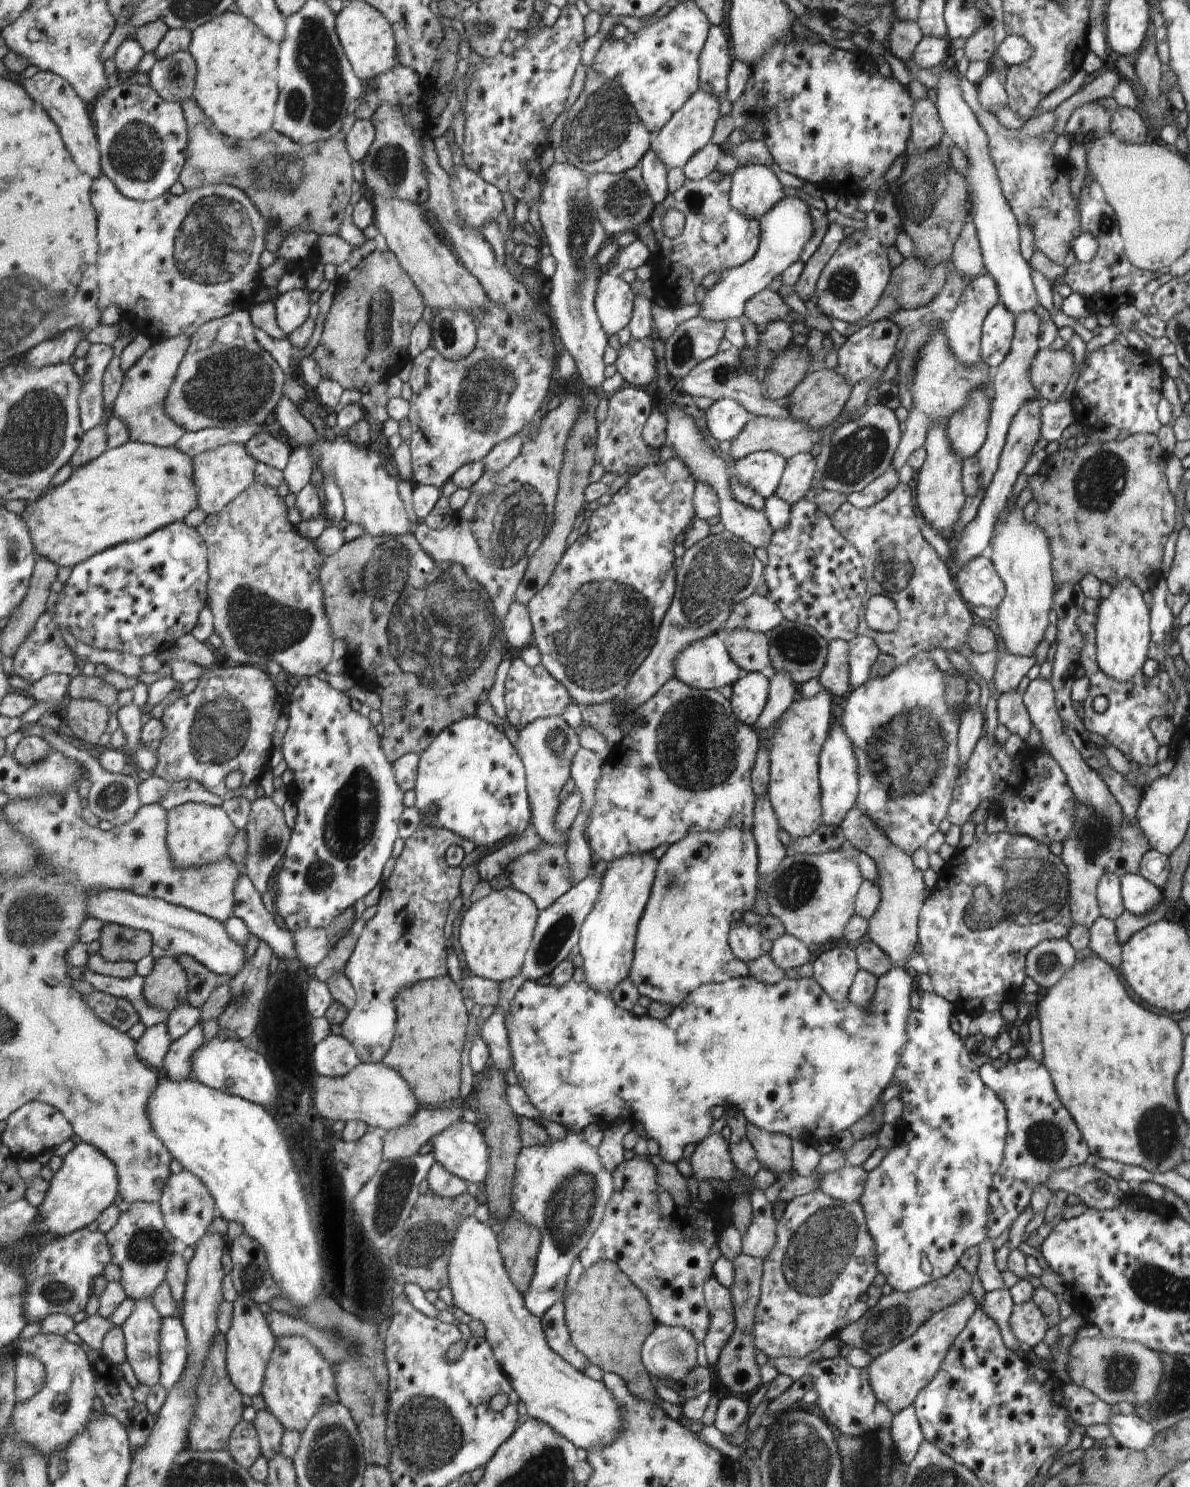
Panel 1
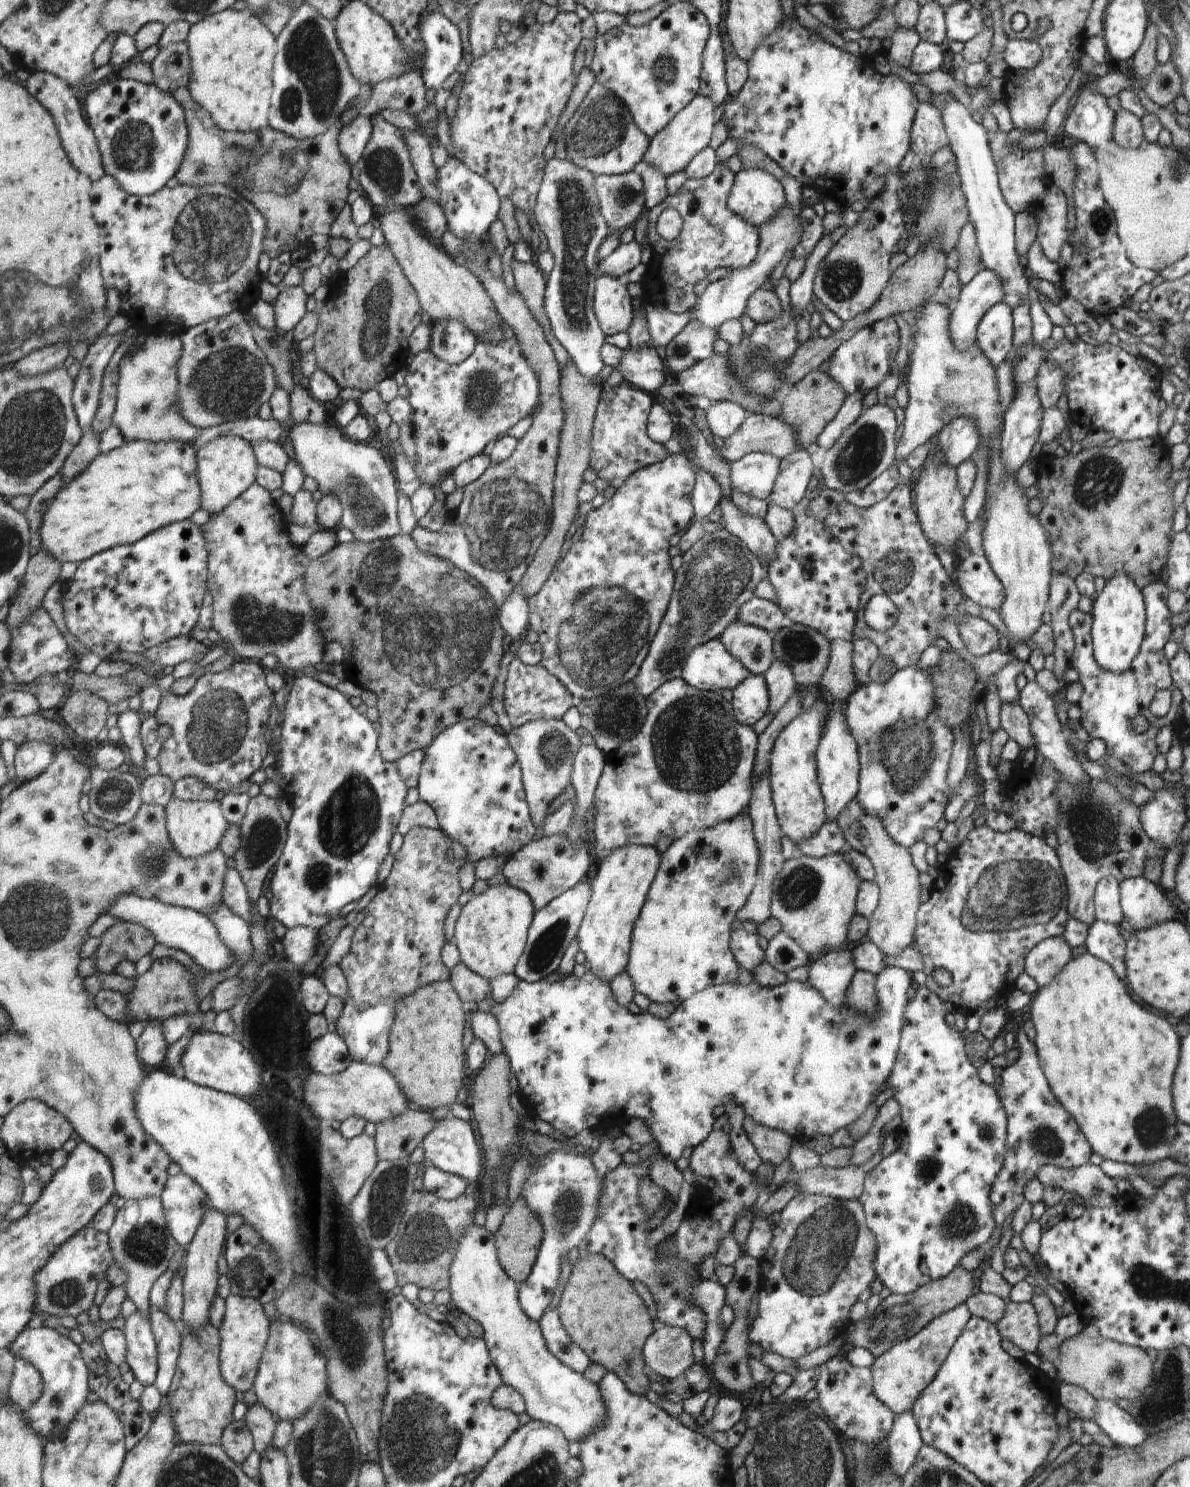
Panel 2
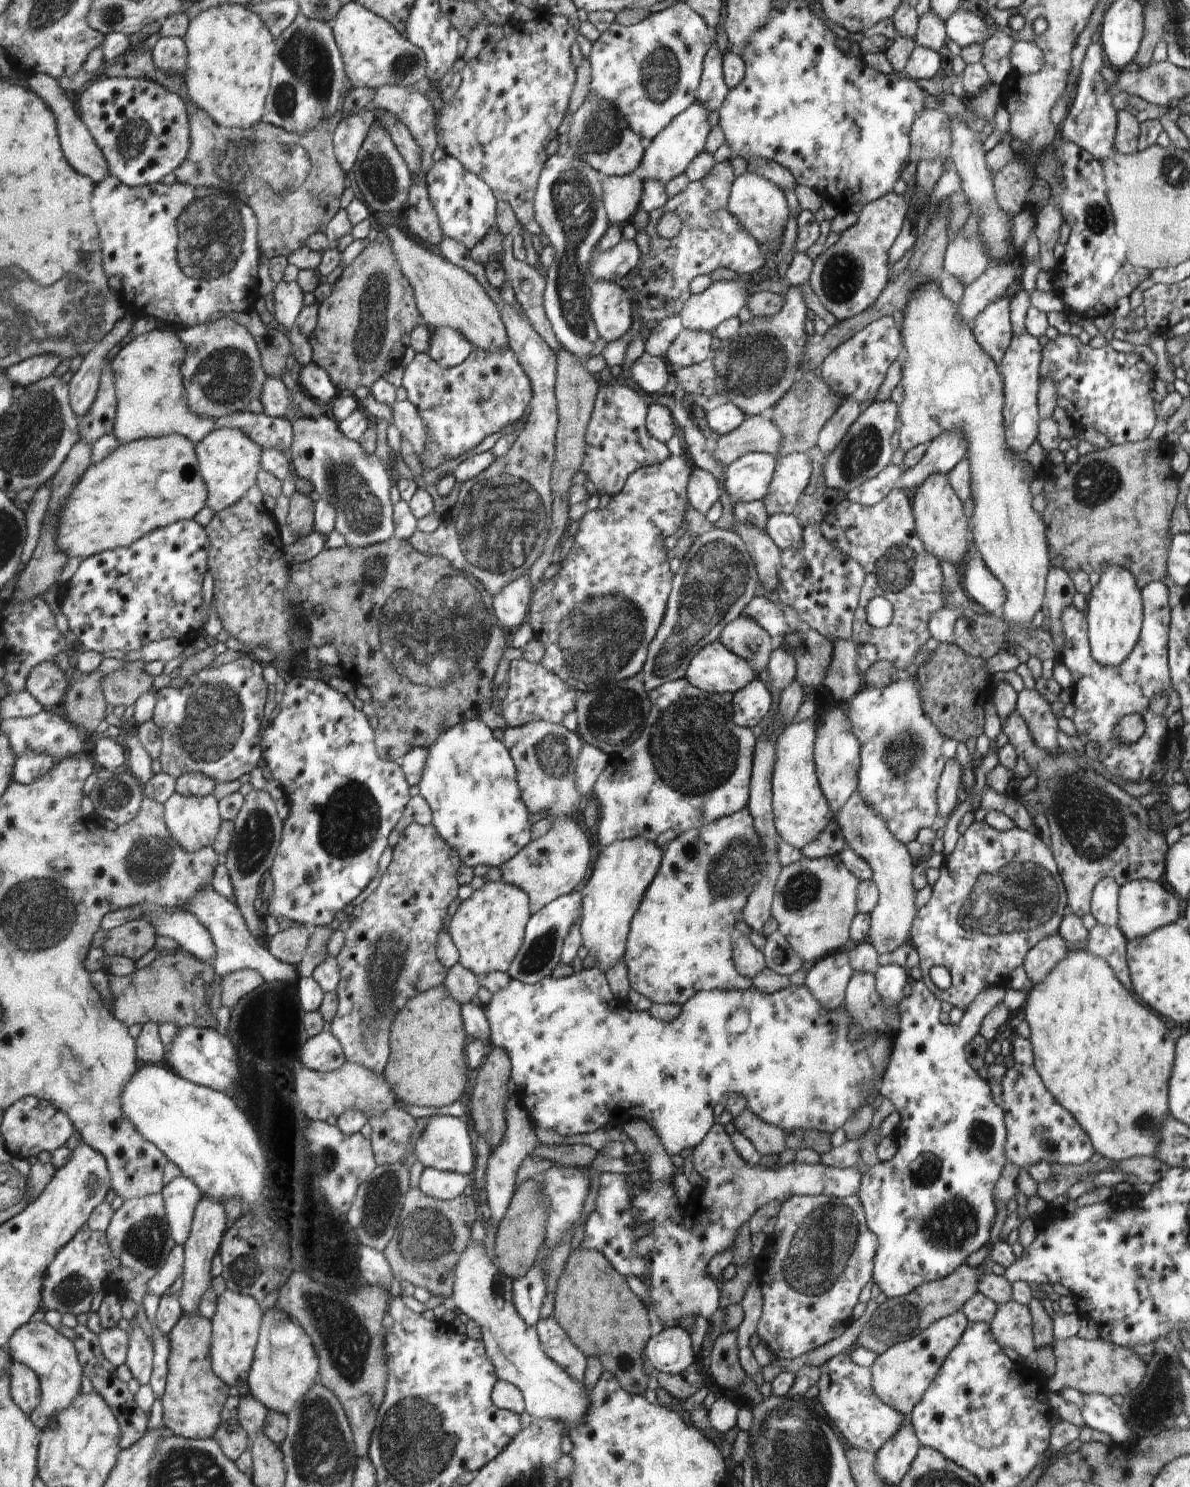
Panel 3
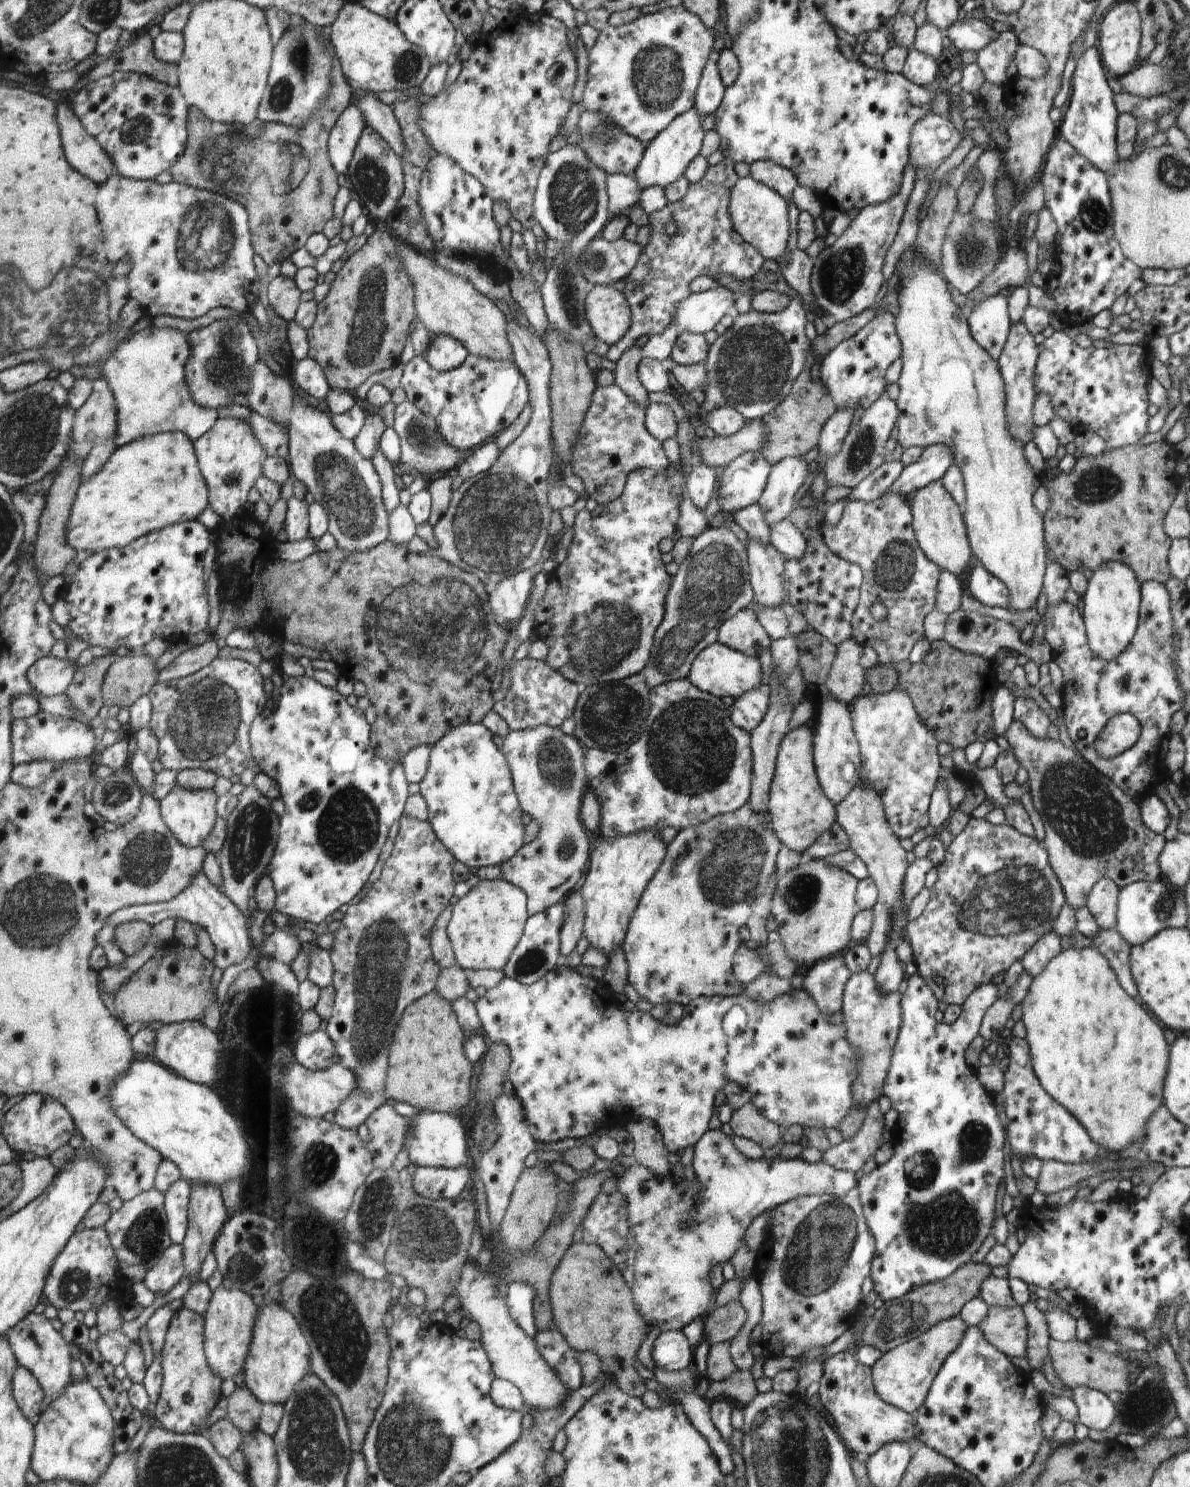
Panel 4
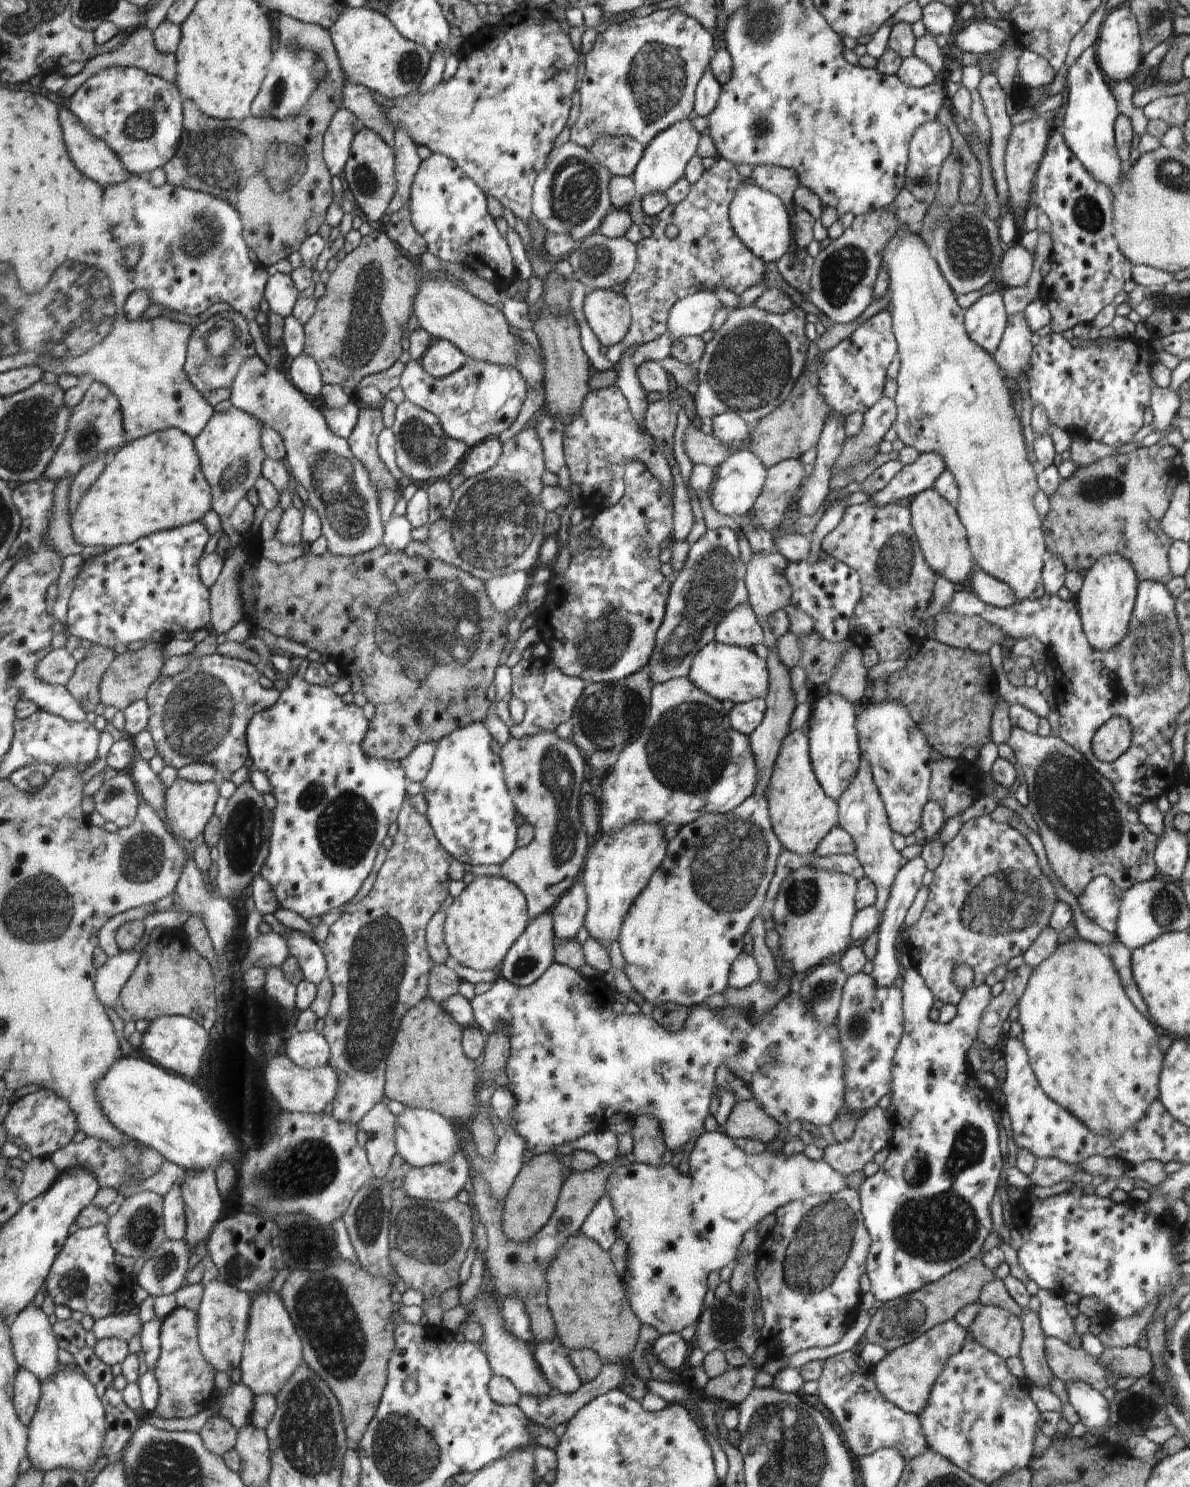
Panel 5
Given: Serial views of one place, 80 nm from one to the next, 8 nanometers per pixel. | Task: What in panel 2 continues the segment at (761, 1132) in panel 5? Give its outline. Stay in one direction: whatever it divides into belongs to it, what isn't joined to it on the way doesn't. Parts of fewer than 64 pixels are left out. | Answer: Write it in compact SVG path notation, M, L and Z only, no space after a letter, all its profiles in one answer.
M745 1117L742 1126L762 1162L771 1162L777 1166L788 1156L793 1143L789 1134L764 1126L750 1117Z

